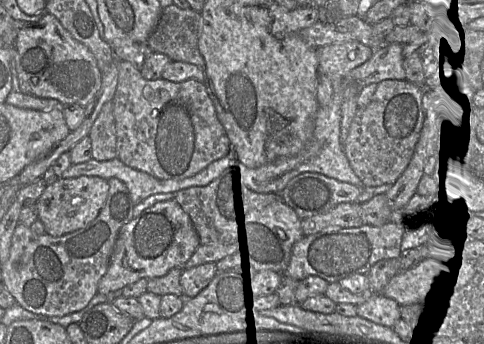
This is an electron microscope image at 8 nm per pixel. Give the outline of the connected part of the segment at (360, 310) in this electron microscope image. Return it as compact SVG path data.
M369 293L364 302L356 304L357 316L392 327L401 318L400 304L382 293Z

